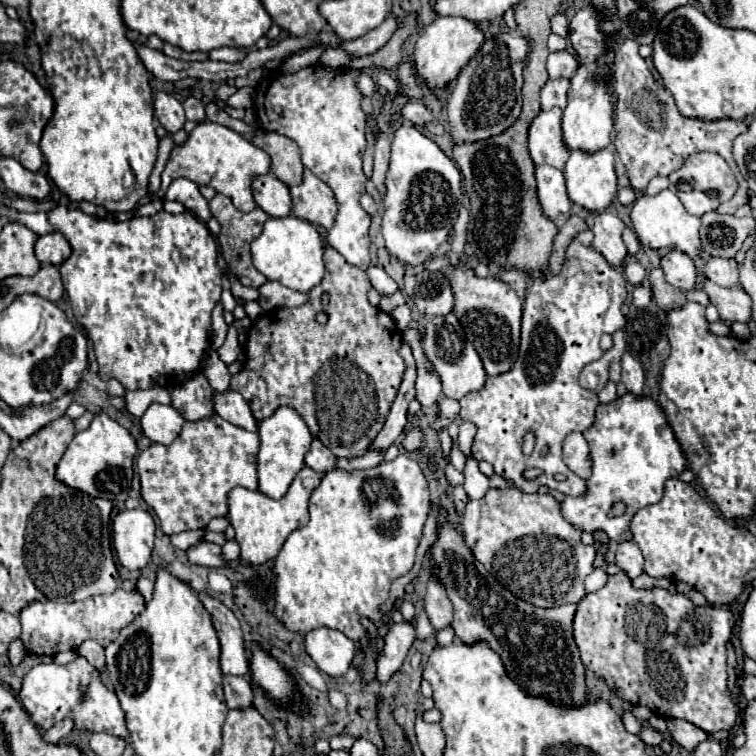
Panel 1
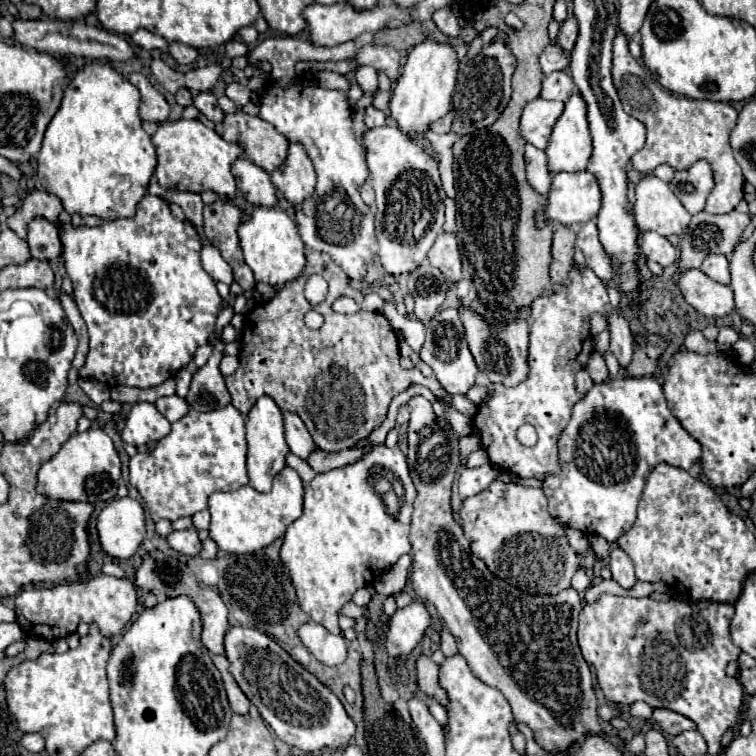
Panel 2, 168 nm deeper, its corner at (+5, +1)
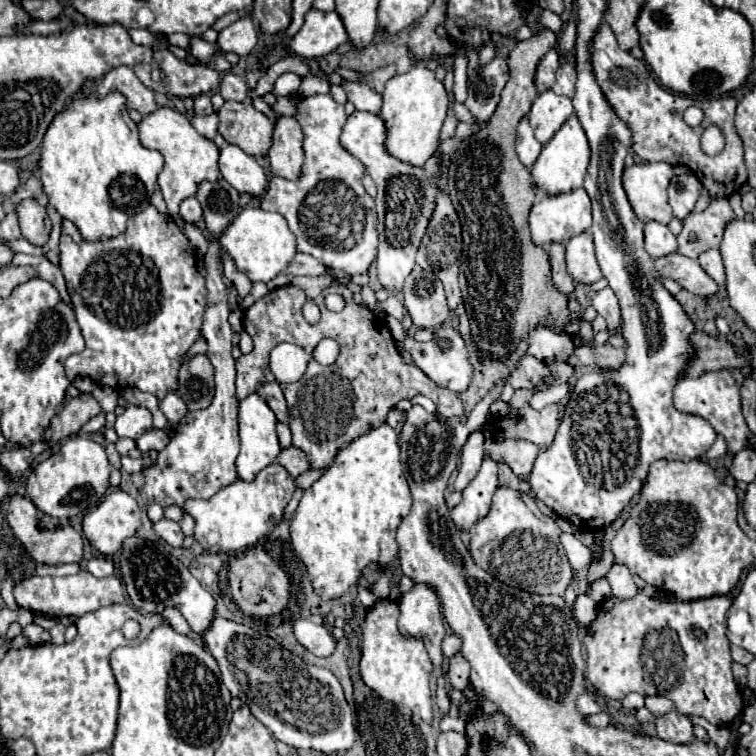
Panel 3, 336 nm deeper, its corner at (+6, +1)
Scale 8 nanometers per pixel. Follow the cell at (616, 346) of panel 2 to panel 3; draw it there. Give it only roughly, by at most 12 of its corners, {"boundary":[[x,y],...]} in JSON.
{"boundary":[[611,288],[593,296],[593,308],[615,334],[621,324],[619,300]]}

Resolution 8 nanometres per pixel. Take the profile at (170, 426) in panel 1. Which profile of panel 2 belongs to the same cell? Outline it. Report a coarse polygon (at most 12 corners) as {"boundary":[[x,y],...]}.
{"boundary":[[148,402],[132,406],[124,442],[146,446],[170,434],[170,422]]}

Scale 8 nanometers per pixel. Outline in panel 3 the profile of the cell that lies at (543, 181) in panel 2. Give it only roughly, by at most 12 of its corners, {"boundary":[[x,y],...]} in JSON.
{"boundary":[[527,116],[517,124],[515,150],[531,168],[543,146],[535,140]]}

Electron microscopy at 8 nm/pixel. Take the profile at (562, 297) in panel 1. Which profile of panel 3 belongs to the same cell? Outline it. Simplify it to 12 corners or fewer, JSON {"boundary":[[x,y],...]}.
{"boundary":[[517,390],[513,416],[497,418],[493,434],[551,446],[559,404],[541,412],[527,402],[539,390]]}

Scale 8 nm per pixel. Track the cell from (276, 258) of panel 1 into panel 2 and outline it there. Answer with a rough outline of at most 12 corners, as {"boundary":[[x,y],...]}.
{"boundary":[[254,208],[238,228],[256,282],[288,284],[304,272],[296,222]]}

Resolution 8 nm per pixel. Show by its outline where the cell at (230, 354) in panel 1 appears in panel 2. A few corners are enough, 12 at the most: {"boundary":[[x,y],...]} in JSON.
{"boundary":[[224,342],[194,374],[186,396],[192,410],[210,412],[232,402],[218,370]]}

